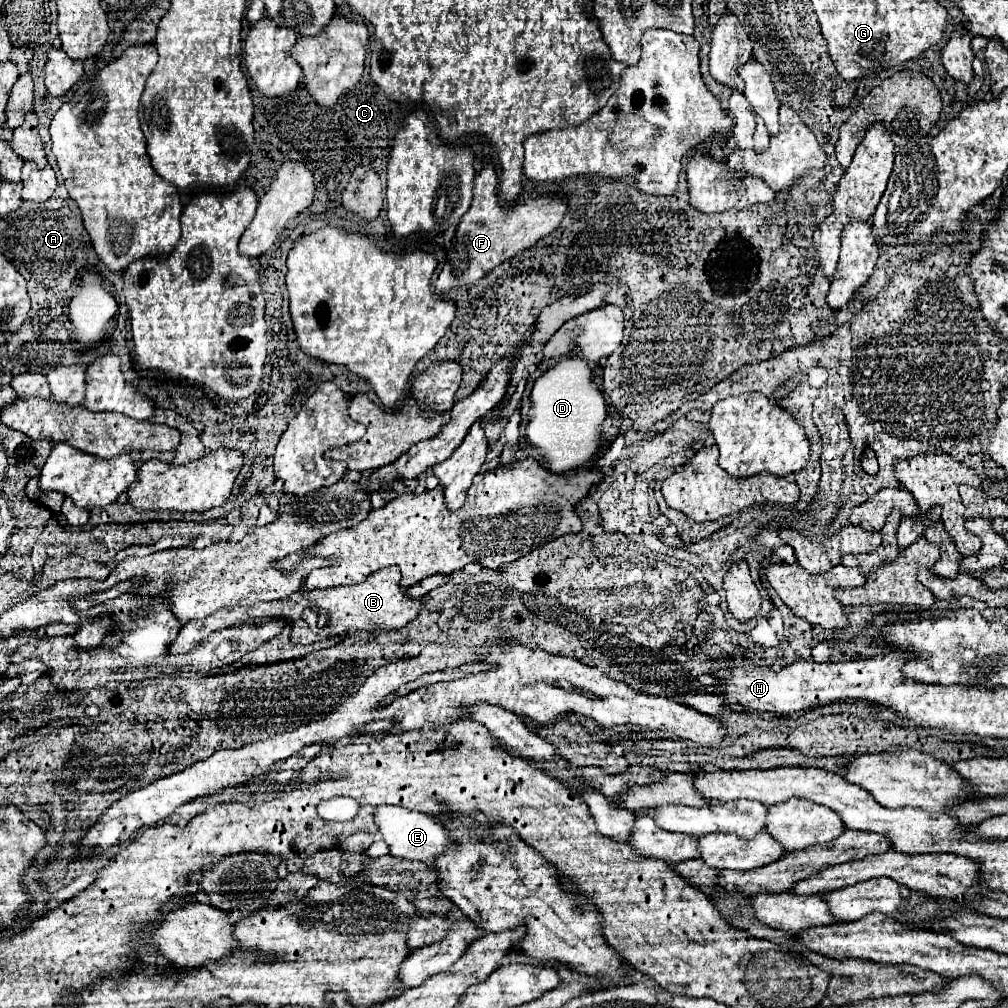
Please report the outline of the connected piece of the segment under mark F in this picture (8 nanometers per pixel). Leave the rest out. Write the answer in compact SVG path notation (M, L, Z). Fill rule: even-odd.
M486 165L482 173L476 175L474 179L474 201L456 229L452 247L446 255L446 263L436 281L438 293L446 293L456 287L466 287L472 281L480 281L496 265L508 261L518 253L524 253L538 239L552 233L560 225L564 211L562 199L554 201L550 197L540 197L524 203L512 203L512 209L506 209L510 207L510 203L502 203L498 199L496 187L498 187L496 171L492 165Z

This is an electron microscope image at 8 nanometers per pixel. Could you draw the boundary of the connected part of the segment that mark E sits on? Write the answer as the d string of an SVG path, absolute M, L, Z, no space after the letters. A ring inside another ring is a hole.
M394 805L378 807L376 825L380 827L382 839L386 841L390 855L394 855L394 857L434 863L434 859L438 859L438 855L442 855L446 849L458 847L458 843L450 837L450 831L446 831L446 827L442 823L436 823L430 815L410 811L404 807L394 807Z

